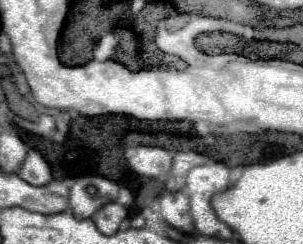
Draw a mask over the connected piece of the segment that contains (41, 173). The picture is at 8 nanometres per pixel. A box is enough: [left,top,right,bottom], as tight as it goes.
[17,151,53,185]

